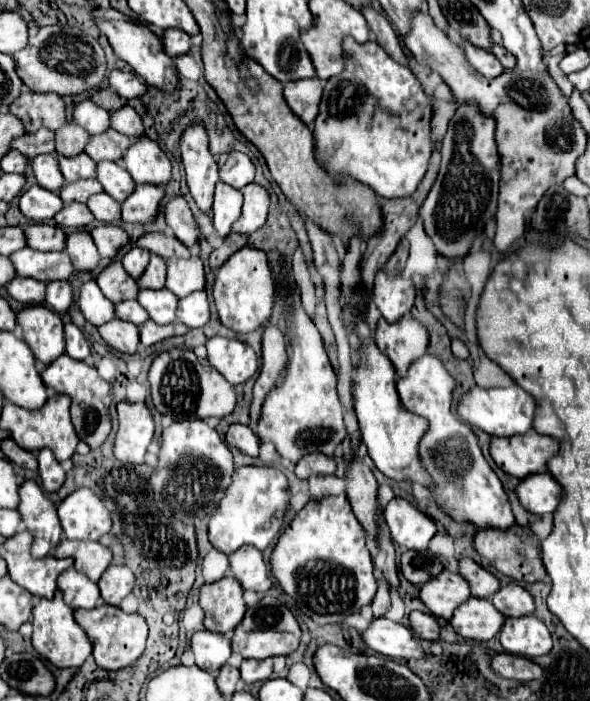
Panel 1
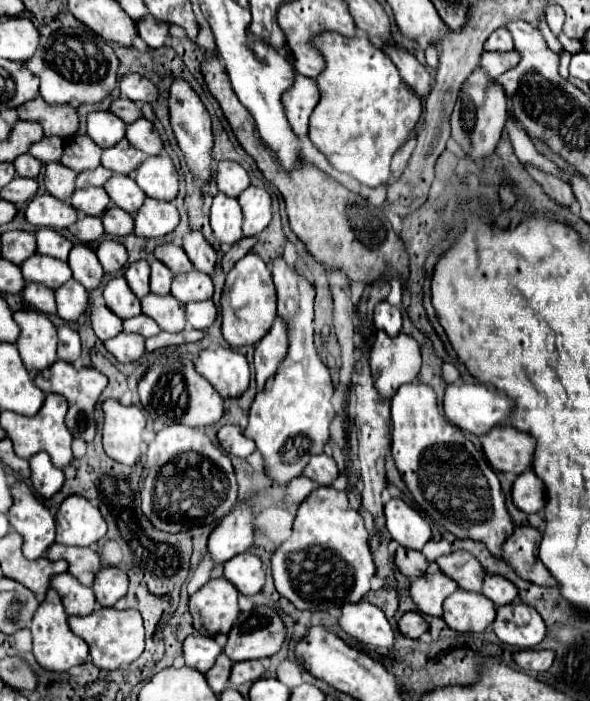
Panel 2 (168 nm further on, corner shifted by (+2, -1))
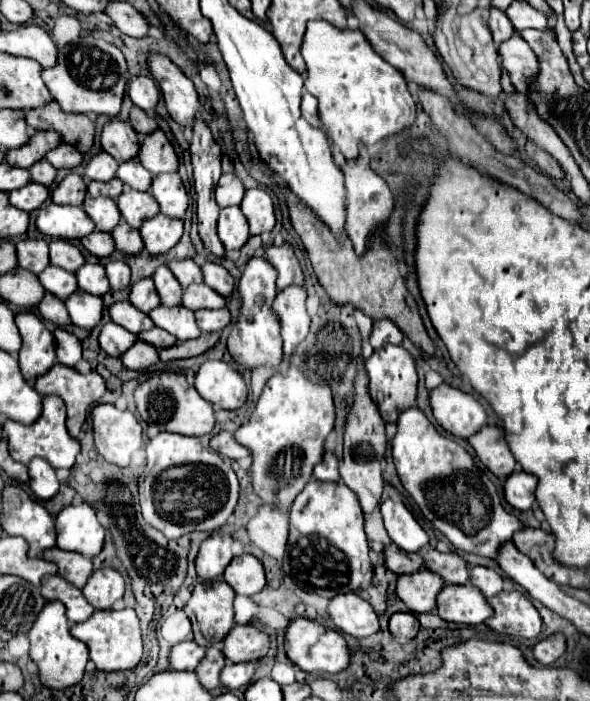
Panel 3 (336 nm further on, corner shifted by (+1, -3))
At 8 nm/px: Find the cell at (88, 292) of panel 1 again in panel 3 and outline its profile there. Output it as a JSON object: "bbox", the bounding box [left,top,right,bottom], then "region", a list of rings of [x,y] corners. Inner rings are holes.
{"bbox":[100,321,138,357],"region":[[[108,321],[102,325],[102,333],[100,333],[100,347],[102,351],[106,351],[110,357],[120,357],[120,353],[124,353],[126,349],[130,349],[134,343],[138,341],[136,335],[128,333],[124,327]]]}

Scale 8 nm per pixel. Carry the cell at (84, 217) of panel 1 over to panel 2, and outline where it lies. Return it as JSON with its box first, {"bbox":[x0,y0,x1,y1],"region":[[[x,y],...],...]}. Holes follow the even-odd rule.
{"bbox":[67,217,103,243],"region":[[[81,217],[71,227],[67,227],[73,237],[77,237],[81,243],[91,243],[103,237],[103,225],[99,217]]]}

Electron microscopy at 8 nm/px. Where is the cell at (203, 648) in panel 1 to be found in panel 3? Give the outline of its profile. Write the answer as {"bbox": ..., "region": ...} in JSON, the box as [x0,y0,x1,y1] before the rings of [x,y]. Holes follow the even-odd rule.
{"bbox":[170,641,206,671],"region":[[[182,641],[170,649],[170,669],[174,671],[194,671],[198,661],[204,657],[206,649],[196,641]]]}

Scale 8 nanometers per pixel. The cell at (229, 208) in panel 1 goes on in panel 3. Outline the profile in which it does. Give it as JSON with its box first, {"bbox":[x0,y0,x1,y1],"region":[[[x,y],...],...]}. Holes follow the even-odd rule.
{"bbox":[218,207,250,251],"region":[[[224,207],[224,209],[220,209],[218,237],[224,243],[226,251],[240,249],[248,241],[248,237],[250,237],[248,223],[246,223],[240,207]]]}

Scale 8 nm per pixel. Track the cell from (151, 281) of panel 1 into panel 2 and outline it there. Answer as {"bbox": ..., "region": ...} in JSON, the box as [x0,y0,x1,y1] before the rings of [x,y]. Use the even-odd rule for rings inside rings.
{"bbox":[151,259,173,295],"region":[[[151,259],[151,291],[157,295],[167,295],[171,289],[171,279],[173,273],[157,259]]]}

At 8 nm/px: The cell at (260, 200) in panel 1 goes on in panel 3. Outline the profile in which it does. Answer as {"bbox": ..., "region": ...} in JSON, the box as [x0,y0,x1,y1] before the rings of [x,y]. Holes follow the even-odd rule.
{"bbox":[240,189,276,235],"region":[[[248,189],[240,209],[250,225],[250,235],[260,235],[264,231],[272,231],[276,217],[274,217],[274,203],[264,189]]]}

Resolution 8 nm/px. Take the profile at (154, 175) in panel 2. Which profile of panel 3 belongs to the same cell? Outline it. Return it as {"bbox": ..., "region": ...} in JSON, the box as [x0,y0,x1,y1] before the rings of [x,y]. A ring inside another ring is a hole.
{"bbox":[152,173,188,219],"region":[[[162,173],[152,181],[152,195],[160,205],[160,213],[176,219],[184,219],[188,209],[186,189],[178,173]]]}

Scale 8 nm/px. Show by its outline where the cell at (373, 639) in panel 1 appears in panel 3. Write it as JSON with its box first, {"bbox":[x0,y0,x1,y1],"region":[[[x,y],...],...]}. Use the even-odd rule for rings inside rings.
{"bbox":[328,593,380,637],"region":[[[340,593],[330,599],[328,615],[332,623],[352,637],[370,637],[380,629],[372,605],[356,593]]]}

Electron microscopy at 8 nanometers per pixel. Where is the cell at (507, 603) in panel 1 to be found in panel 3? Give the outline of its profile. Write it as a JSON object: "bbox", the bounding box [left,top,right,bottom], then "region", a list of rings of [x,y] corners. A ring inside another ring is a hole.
{"bbox":[470,565,502,597],"region":[[[484,565],[470,567],[470,583],[484,597],[492,597],[492,595],[496,595],[496,593],[502,591],[502,577],[492,567],[484,567]]]}

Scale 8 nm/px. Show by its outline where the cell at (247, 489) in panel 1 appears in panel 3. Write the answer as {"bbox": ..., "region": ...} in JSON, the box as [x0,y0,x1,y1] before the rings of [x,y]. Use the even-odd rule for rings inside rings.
{"bbox":[196,533,232,581],"region":[[[212,533],[200,547],[196,557],[196,573],[202,581],[212,581],[224,573],[232,561],[232,537],[226,533]]]}

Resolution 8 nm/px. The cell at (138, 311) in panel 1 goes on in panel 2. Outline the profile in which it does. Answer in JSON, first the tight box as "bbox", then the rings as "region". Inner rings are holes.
{"bbox":[123,315,161,337],"region":[[[137,315],[135,319],[125,319],[123,321],[123,331],[125,333],[139,333],[139,335],[143,335],[143,337],[153,337],[153,335],[157,335],[161,329],[159,329],[159,325],[151,319],[151,317],[147,317],[147,315]]]}

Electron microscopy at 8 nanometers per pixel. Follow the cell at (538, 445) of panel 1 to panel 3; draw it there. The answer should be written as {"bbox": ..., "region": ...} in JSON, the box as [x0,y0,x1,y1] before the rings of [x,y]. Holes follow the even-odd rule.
{"bbox":[468,425,516,477],"region":[[[484,425],[484,429],[480,429],[480,433],[474,433],[468,439],[468,443],[476,451],[478,459],[496,477],[508,477],[514,471],[516,461],[508,449],[508,443],[504,439],[504,431],[500,427]]]}

